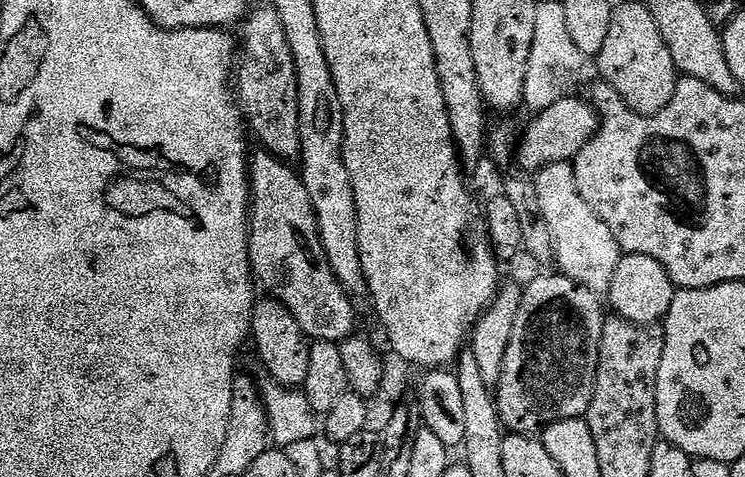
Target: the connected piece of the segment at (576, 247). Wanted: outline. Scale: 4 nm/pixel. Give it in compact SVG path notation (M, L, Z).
M571 163L551 164L535 173L538 190L538 206L542 206L542 215L550 225L550 234L554 234L554 261L559 275L570 277L575 284L586 286L586 290L594 290L607 294L610 282L614 282L614 270L618 270L618 262L622 255L614 234L610 234L610 226L586 206L586 198L578 194L578 186L574 178Z

